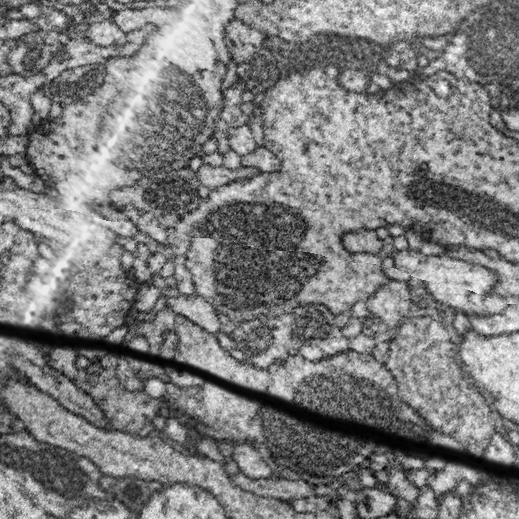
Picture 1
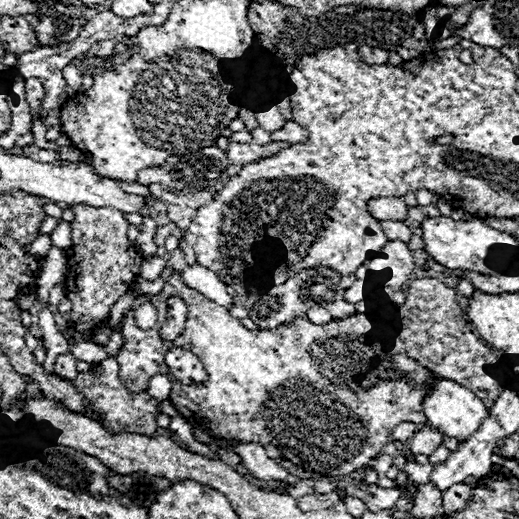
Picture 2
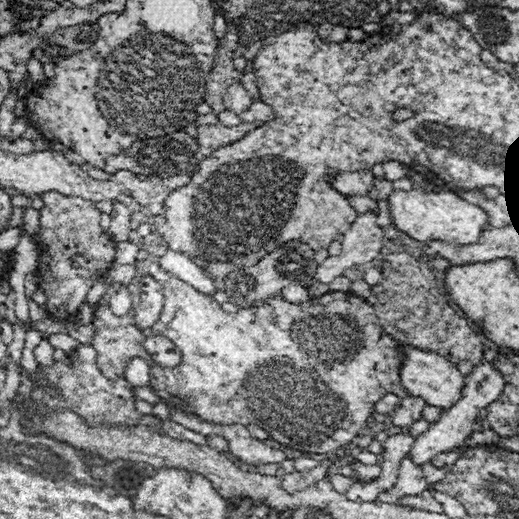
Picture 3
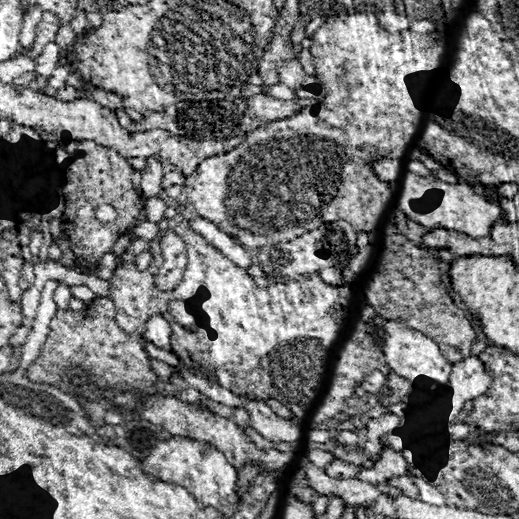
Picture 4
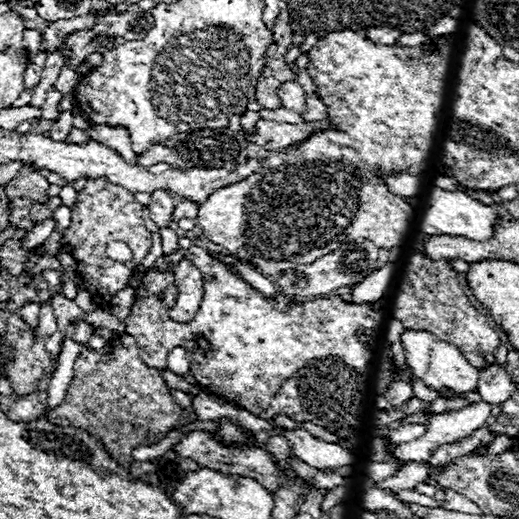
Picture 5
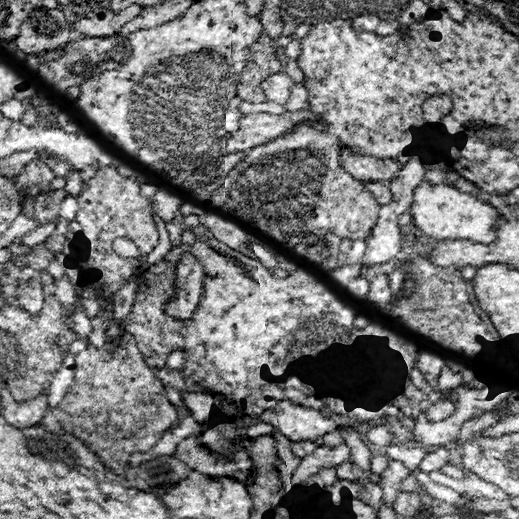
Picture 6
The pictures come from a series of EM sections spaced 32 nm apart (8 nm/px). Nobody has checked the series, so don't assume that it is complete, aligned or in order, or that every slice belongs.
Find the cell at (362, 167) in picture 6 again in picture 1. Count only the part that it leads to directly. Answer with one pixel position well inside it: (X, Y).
(358, 241)

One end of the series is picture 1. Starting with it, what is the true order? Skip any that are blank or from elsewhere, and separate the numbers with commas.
1, 2, 3, 4, 5, 6

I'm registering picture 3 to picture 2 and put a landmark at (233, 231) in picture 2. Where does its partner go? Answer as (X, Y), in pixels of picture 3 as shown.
(204, 215)

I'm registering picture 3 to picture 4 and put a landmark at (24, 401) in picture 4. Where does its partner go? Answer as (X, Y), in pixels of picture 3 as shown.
(17, 456)

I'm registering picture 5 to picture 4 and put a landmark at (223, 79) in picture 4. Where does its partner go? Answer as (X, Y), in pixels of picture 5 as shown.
(222, 107)

